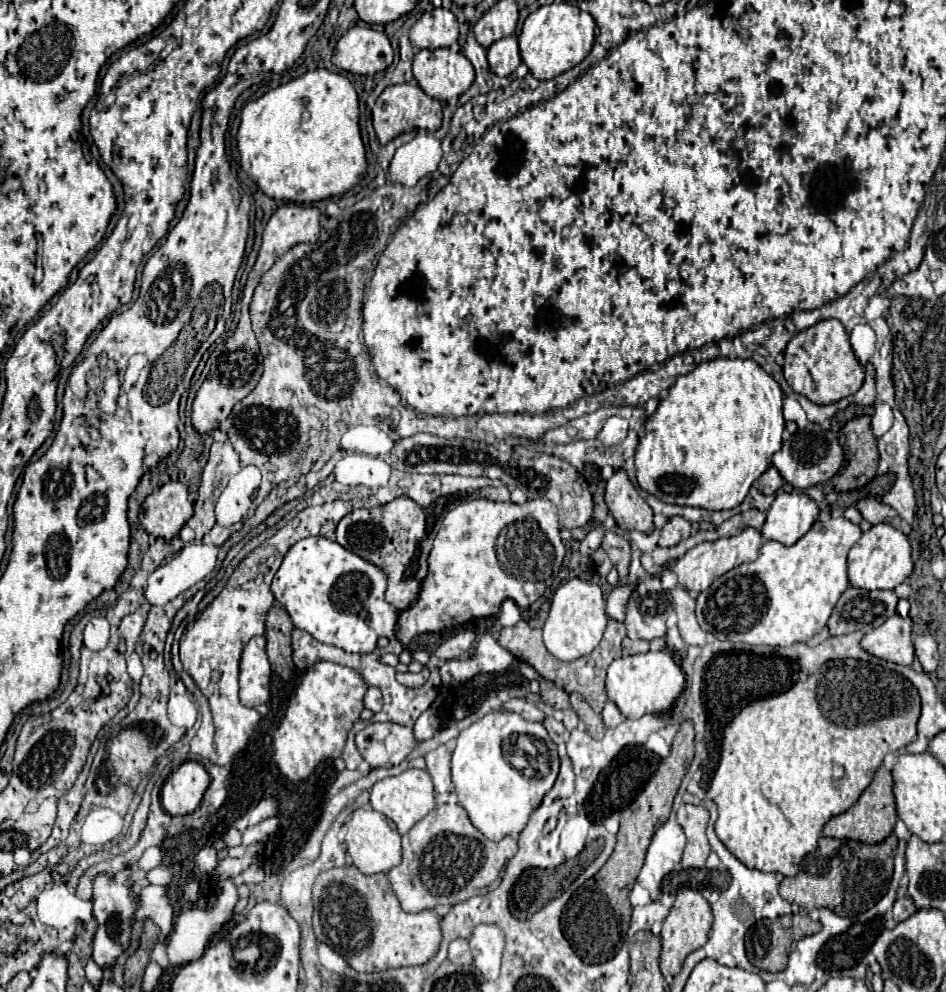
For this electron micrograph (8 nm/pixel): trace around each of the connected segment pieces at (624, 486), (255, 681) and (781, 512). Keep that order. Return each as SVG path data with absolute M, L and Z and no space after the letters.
M617 470L613 478L607 480L605 502L617 526L623 530L639 530L643 534L651 534L653 526L653 510L635 490L631 480L627 478L625 470Z
M265 636L251 638L241 656L241 674L239 674L239 696L241 704L253 708L265 704L271 698L269 690L271 666L265 654Z
M783 492L771 502L761 536L767 540L781 542L785 546L795 544L817 520L817 504L803 492Z

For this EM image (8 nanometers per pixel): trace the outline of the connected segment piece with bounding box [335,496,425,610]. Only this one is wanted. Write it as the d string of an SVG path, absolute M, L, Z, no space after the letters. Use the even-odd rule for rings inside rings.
M401 496L385 506L353 510L337 524L335 536L343 548L355 552L363 560L369 560L371 564L377 564L377 568L381 568L389 576L385 600L389 600L399 610L411 606L411 602L419 594L421 582L415 580L413 576L407 576L407 568L419 542L425 538L425 514L417 502L413 502L407 496Z

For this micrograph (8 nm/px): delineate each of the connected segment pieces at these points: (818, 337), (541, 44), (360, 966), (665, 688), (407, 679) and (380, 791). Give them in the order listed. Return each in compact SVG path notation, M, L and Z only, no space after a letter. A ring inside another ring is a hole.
M823 320L805 332L799 332L785 348L783 374L793 392L815 404L833 404L855 394L865 378L865 370L853 354L845 328L839 320Z
M553 2L537 8L527 16L523 30L519 34L521 58L529 66L531 74L537 76L537 80L551 80L553 76L559 76L561 72L567 72L569 68L577 66L591 52L593 42L595 42L593 16L567 2L561 4Z
M353 866L325 870L315 880L313 902L315 902L313 930L317 940L329 944L357 972L377 972L387 968L425 964L429 958L437 954L437 948L441 944L441 926L439 926L441 918L437 916L437 912L435 910L423 910L417 914L403 912L395 892L391 890L387 874L365 876Z
M667 650L623 656L609 664L605 690L611 702L617 704L625 718L641 718L643 714L663 714L667 712L685 688L685 674L675 664Z
M423 668L419 674L411 674L411 672L405 672L405 674L397 674L397 680L403 684L403 686L409 686L409 688L419 688L427 682L427 676L429 676L429 670Z
M407 768L405 772L383 778L371 788L371 806L373 810L385 814L389 820L397 824L399 834L409 832L425 814L429 814L435 808L435 794L433 794L433 782L427 770L419 768Z

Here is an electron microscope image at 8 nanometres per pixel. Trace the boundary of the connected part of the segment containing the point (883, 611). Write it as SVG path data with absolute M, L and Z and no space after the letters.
M849 588L837 602L827 626L831 636L849 634L855 630L871 632L895 614L897 594L893 590L861 590Z

